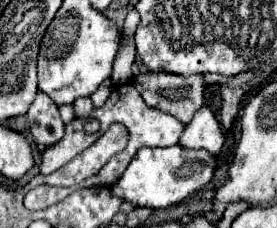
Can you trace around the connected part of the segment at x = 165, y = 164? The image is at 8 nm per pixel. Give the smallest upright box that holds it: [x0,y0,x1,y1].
[112,145,216,209]

